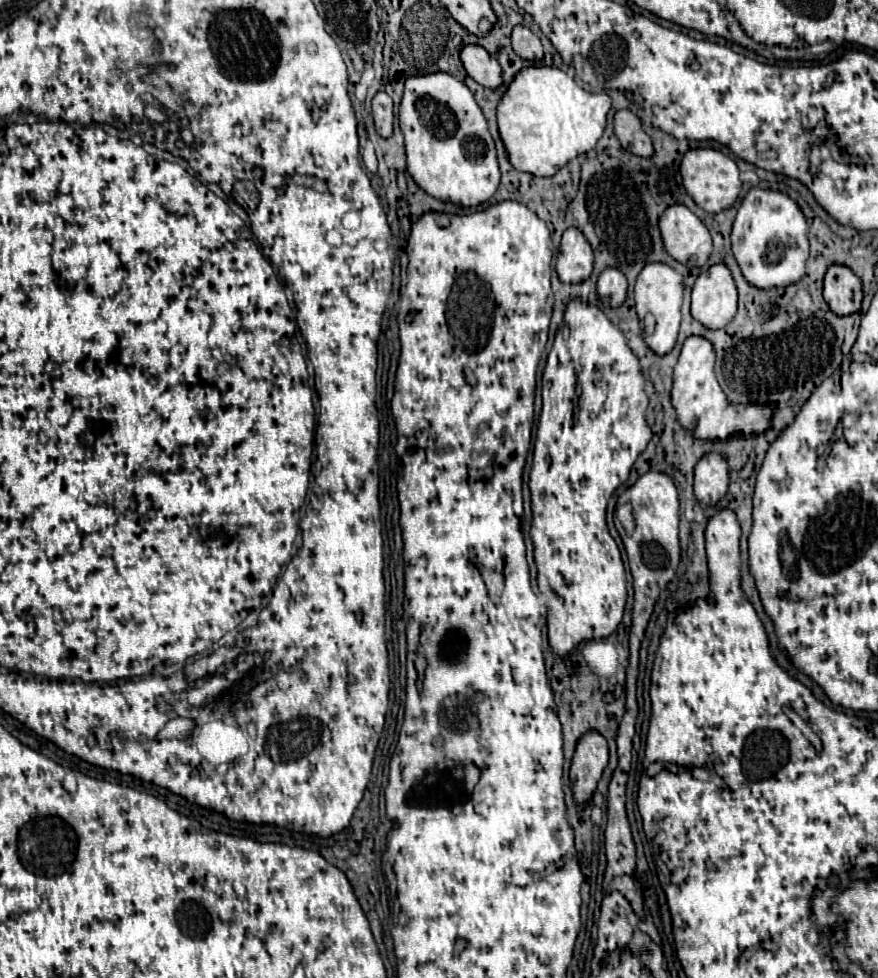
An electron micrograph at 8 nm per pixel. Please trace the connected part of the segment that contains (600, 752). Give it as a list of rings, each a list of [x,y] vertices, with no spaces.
[[[594,729],[586,731],[578,739],[570,767],[572,791],[580,805],[592,799],[592,793],[596,791],[596,785],[606,765],[608,765],[608,743],[604,735],[600,735]]]

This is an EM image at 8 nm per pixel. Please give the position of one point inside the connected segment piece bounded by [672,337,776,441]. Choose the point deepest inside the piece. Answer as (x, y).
(703, 410)

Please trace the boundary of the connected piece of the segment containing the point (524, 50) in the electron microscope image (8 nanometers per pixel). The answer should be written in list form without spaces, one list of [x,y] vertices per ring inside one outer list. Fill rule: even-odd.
[[[518,25],[512,29],[512,49],[516,51],[516,55],[520,55],[522,59],[528,59],[528,61],[540,61],[544,57],[538,35],[534,35],[524,25]]]

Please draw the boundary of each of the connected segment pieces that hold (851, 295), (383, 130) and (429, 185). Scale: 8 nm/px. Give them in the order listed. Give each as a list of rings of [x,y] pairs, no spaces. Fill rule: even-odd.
[[[832,265],[824,277],[824,301],[830,311],[844,317],[860,311],[862,305],[862,283],[844,265]]]
[[[380,91],[372,99],[372,117],[376,123],[376,131],[382,137],[392,135],[392,123],[394,123],[394,113],[392,113],[392,99],[388,93]]]
[[[448,73],[406,79],[400,103],[408,173],[428,195],[456,207],[476,207],[488,201],[498,185],[500,171],[488,121],[470,89]]]

